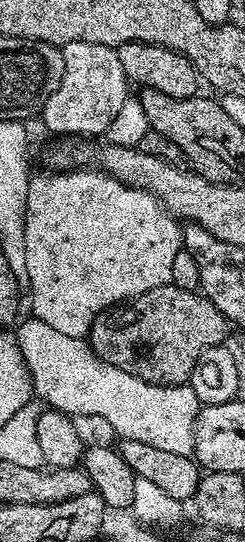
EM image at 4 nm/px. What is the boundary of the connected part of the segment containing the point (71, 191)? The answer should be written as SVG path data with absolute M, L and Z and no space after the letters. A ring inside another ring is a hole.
M76 168L73 170L56 170L52 174L33 175L28 186L28 199L25 202L24 240L27 251L27 271L29 280L29 296L32 302L31 315L48 323L50 329L58 330L69 337L85 339L90 332L92 322L103 312L121 303L129 302L156 286L171 283L172 267L176 254L183 249L181 225L177 219L148 191L142 188L128 187L127 184L112 178L106 172L95 168Z

